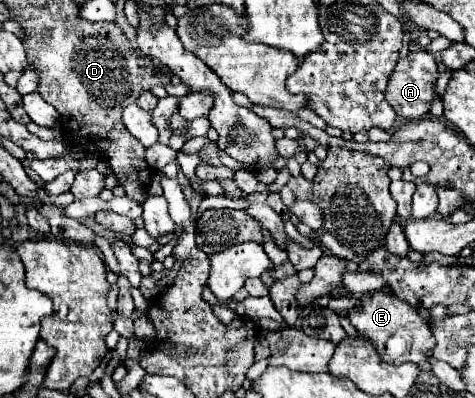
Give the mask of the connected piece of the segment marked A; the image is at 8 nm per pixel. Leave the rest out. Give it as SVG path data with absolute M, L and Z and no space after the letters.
M411 50L405 58L401 58L389 78L387 92L385 92L385 98L393 106L397 116L407 118L407 120L417 120L417 118L425 116L429 112L431 102L437 98L435 90L433 90L437 76L439 76L437 62L427 50Z

